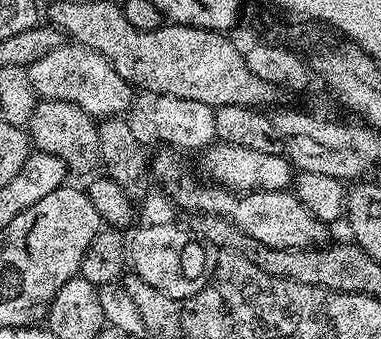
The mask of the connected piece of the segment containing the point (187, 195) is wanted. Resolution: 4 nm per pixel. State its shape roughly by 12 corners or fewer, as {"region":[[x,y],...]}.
{"region":[[175,150],[152,177],[179,208],[223,216],[270,248],[318,248],[328,225],[294,191],[232,192]]}

